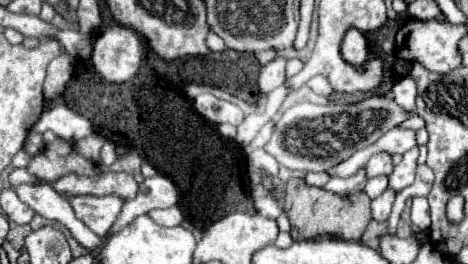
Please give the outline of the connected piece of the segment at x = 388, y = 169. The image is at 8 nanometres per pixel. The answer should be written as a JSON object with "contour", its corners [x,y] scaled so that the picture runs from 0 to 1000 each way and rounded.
{"contour":[[[801,583],[784,614],[784,674],[810,667],[810,659],[835,659],[840,652],[840,606],[835,583]]]}

